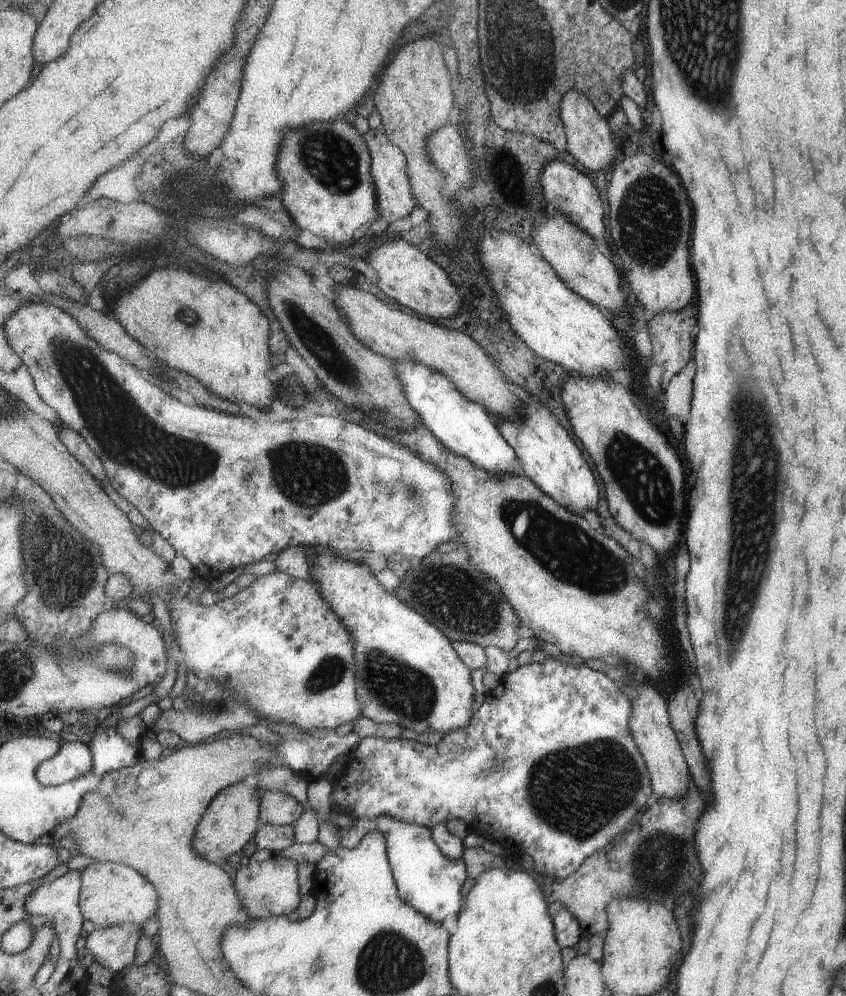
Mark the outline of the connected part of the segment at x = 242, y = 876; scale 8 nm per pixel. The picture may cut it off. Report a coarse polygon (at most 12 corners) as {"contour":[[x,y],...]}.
{"contour":[[259,848],[237,866],[237,894],[257,920],[299,910],[297,864]]}

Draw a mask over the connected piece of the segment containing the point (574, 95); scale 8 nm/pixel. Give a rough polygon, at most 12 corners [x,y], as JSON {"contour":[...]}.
{"contour":[[579,90],[565,96],[569,152],[591,172],[621,158],[619,140]]}

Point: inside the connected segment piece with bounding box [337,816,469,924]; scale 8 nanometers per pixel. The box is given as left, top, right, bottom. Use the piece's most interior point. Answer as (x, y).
(427, 881)

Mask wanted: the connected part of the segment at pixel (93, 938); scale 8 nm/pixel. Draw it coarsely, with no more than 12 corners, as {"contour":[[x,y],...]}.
{"contour":[[143,926],[87,934],[99,964],[119,974],[135,960]]}

